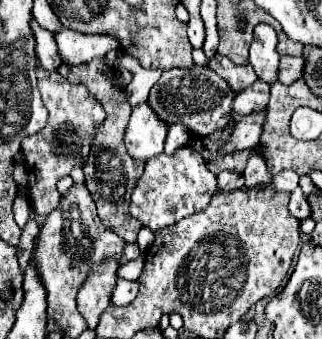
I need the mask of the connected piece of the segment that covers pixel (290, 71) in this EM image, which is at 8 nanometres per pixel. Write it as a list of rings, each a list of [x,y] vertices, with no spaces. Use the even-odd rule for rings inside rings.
[[[289,55],[281,57],[277,81],[281,81],[281,83],[293,83],[293,81],[301,79],[301,65],[305,65],[303,55],[301,57],[289,57]]]

